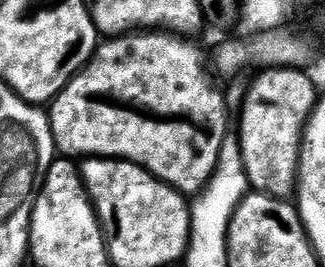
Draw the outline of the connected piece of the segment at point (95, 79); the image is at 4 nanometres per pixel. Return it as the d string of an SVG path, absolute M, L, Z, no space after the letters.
M128 34L118 38L108 39L100 43L95 49L95 54L88 62L87 67L82 72L70 80L63 88L63 93L56 96L49 105L49 119L55 147L64 157L67 158L114 158L117 160L129 160L132 164L139 164L141 167L162 180L165 184L170 184L172 188L182 192L184 196L191 198L202 193L211 180L219 162L219 156L228 143L227 140L227 104L223 101L223 96L211 85L211 80L207 77L207 72L203 69L203 56L191 44L186 44L186 39L175 34Z

